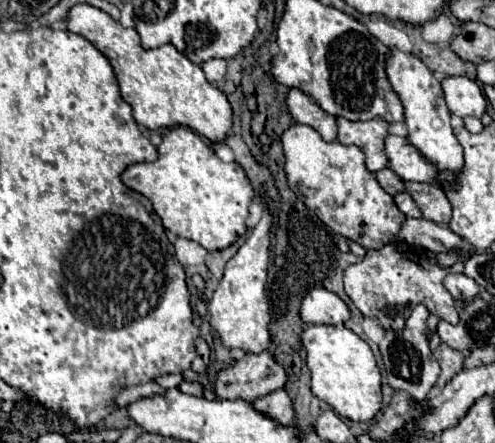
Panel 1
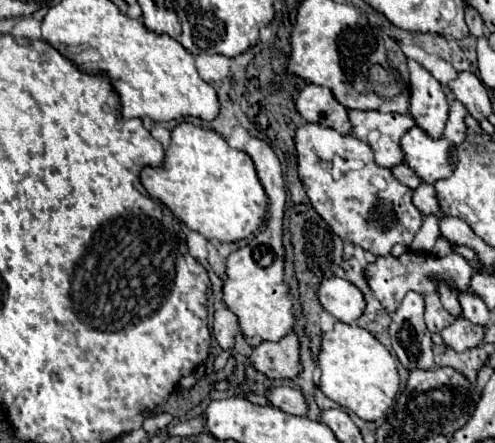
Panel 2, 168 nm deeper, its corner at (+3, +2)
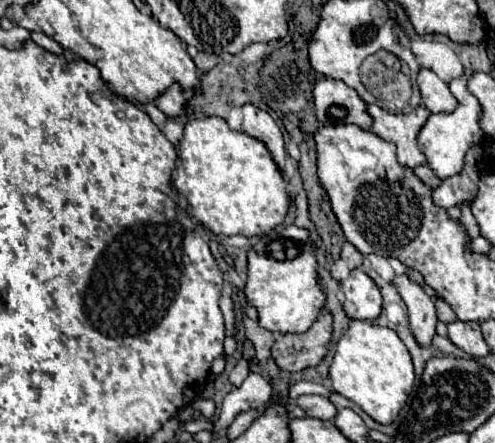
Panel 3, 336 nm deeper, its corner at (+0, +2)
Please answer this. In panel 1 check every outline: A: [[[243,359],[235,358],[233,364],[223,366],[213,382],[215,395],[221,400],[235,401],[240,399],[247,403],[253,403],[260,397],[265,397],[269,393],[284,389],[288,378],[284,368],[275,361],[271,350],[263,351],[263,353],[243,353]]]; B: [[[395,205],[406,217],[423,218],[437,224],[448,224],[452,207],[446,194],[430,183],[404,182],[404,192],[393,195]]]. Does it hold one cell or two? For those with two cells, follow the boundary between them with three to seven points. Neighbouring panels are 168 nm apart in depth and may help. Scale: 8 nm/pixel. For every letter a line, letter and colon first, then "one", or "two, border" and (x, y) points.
A: one
B: two, border (403, 192), (410, 197), (422, 215)

